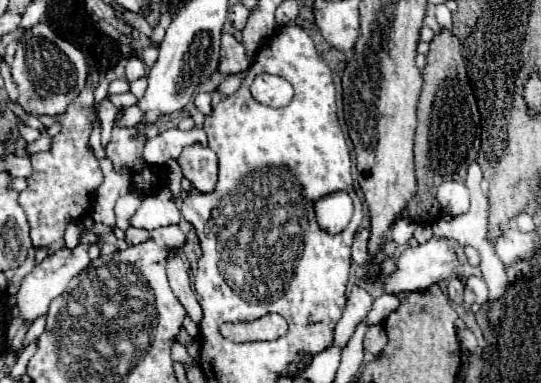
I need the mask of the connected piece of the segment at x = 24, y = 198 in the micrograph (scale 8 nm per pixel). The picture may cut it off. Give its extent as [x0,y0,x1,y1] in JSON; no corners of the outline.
[19,70,103,254]

